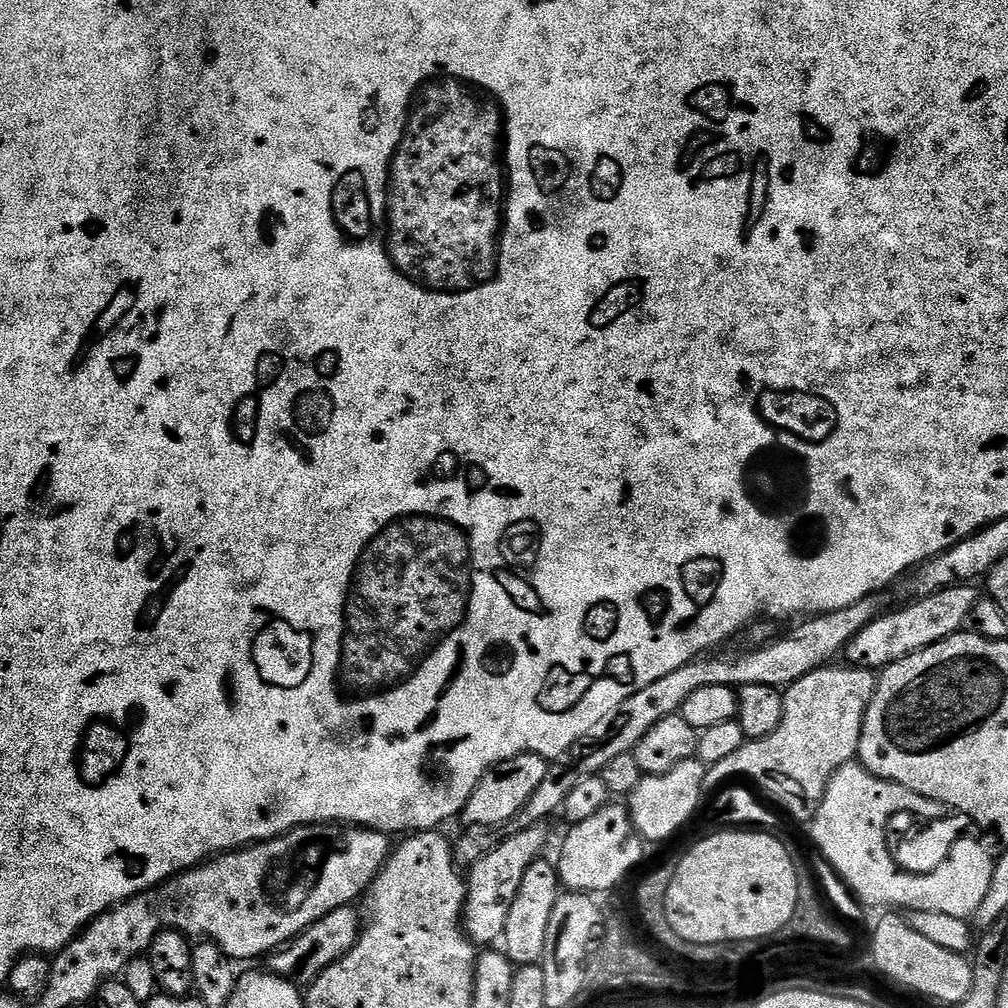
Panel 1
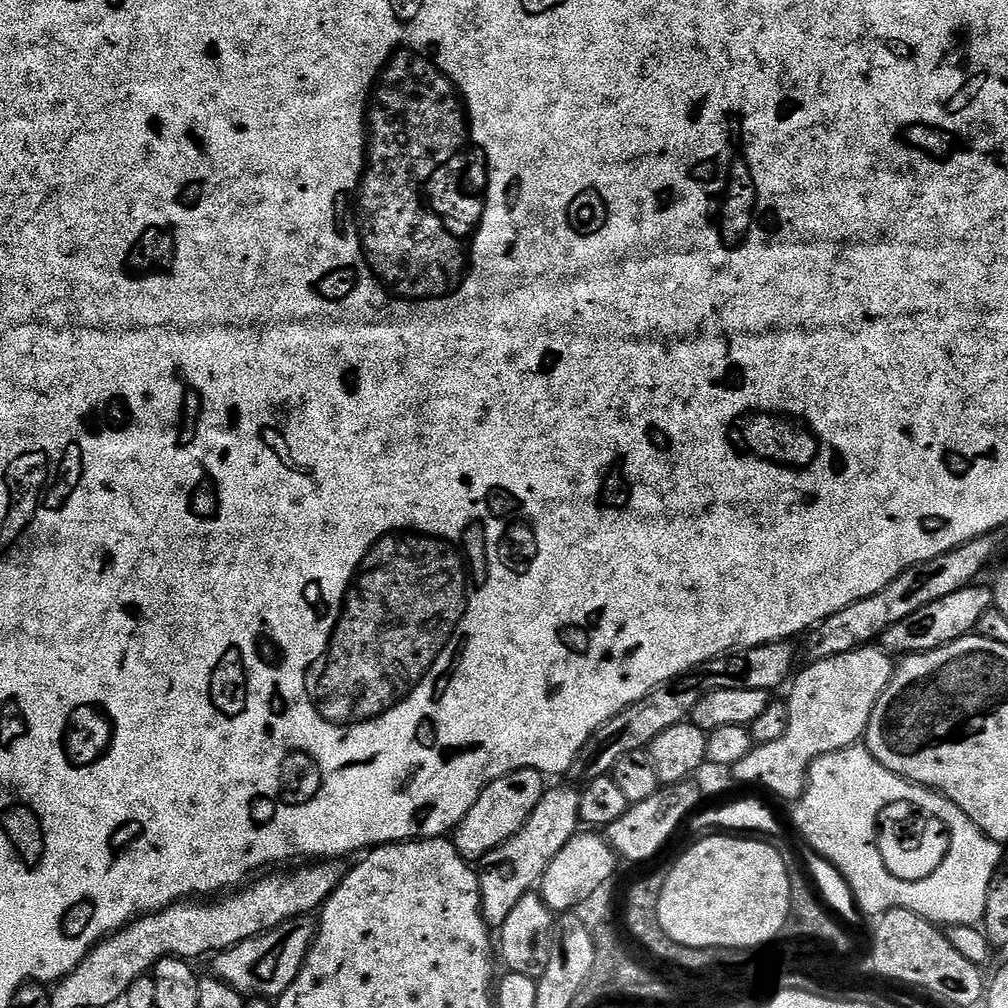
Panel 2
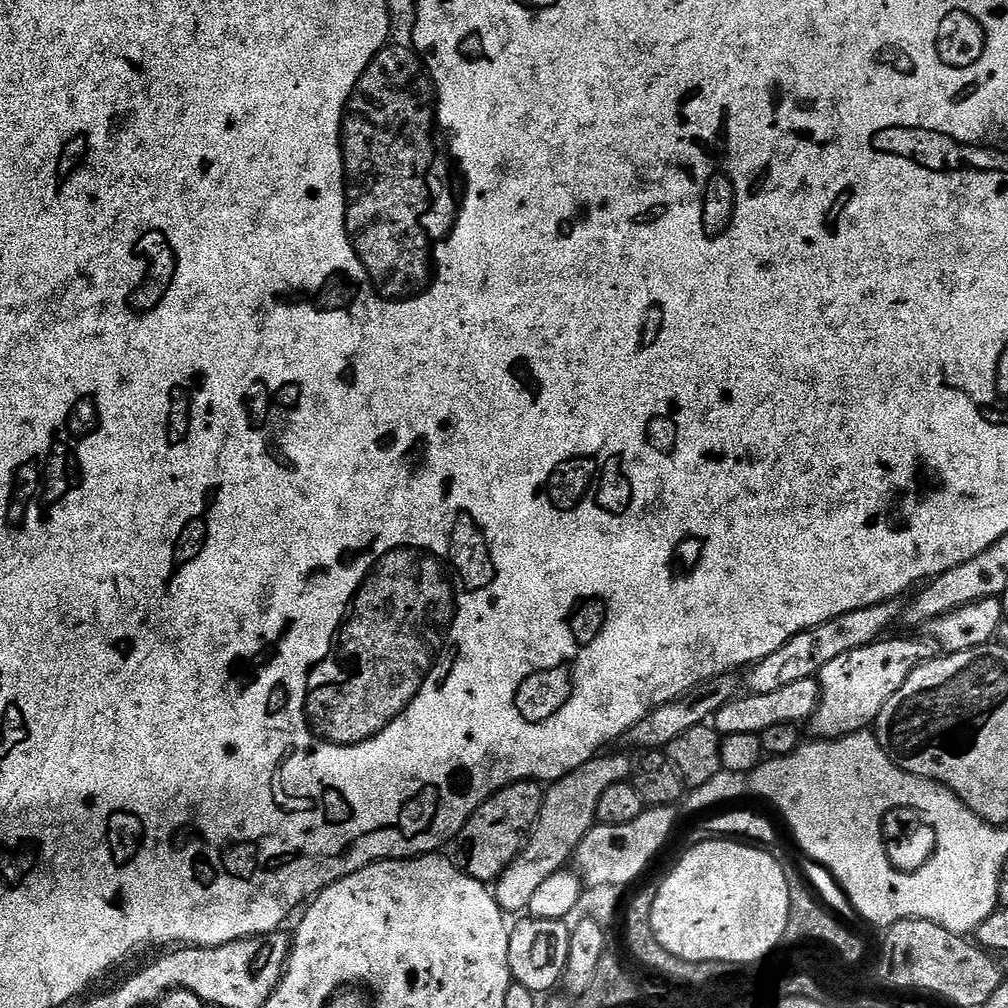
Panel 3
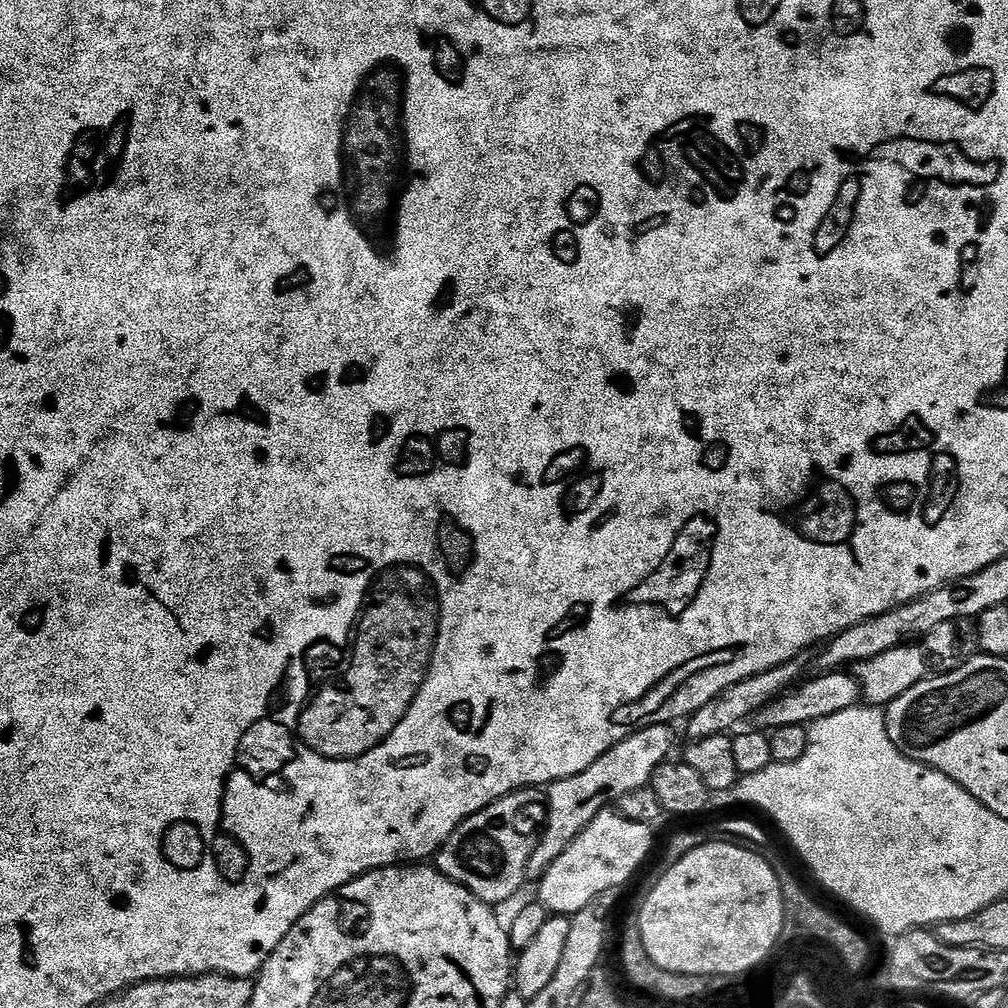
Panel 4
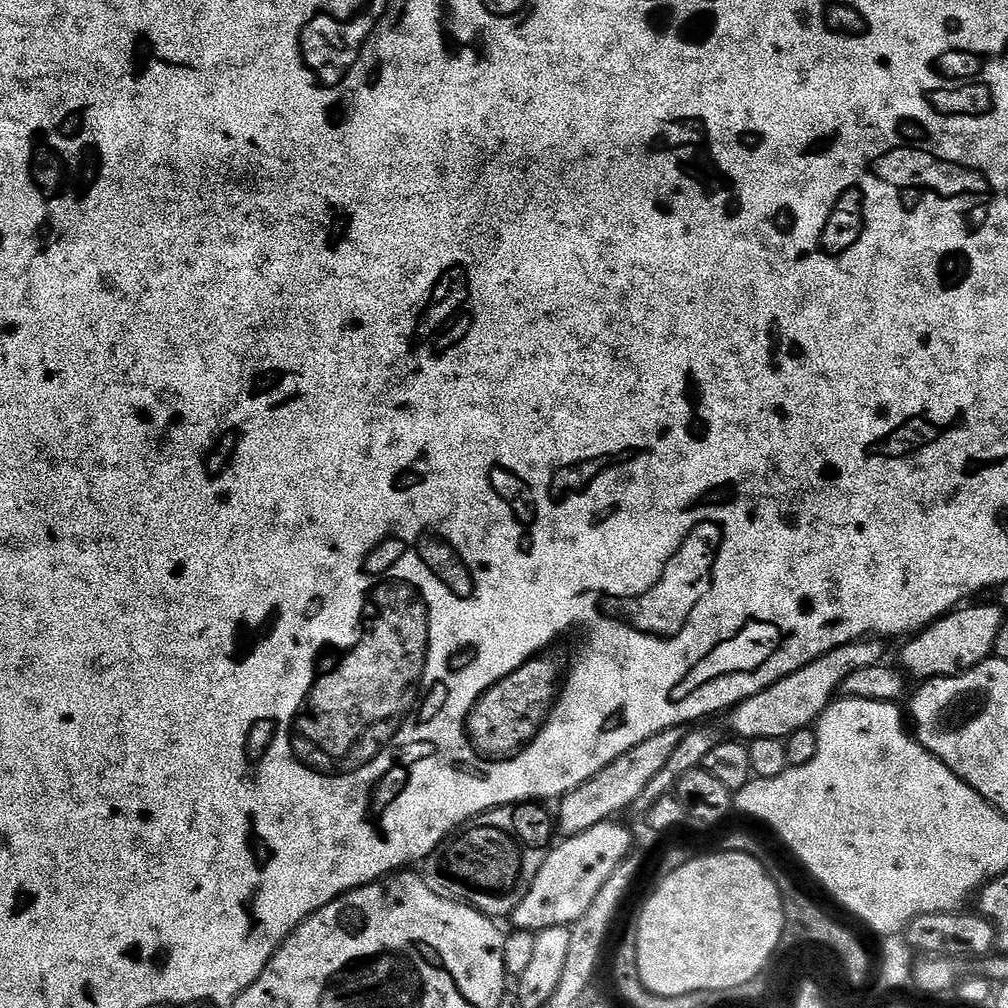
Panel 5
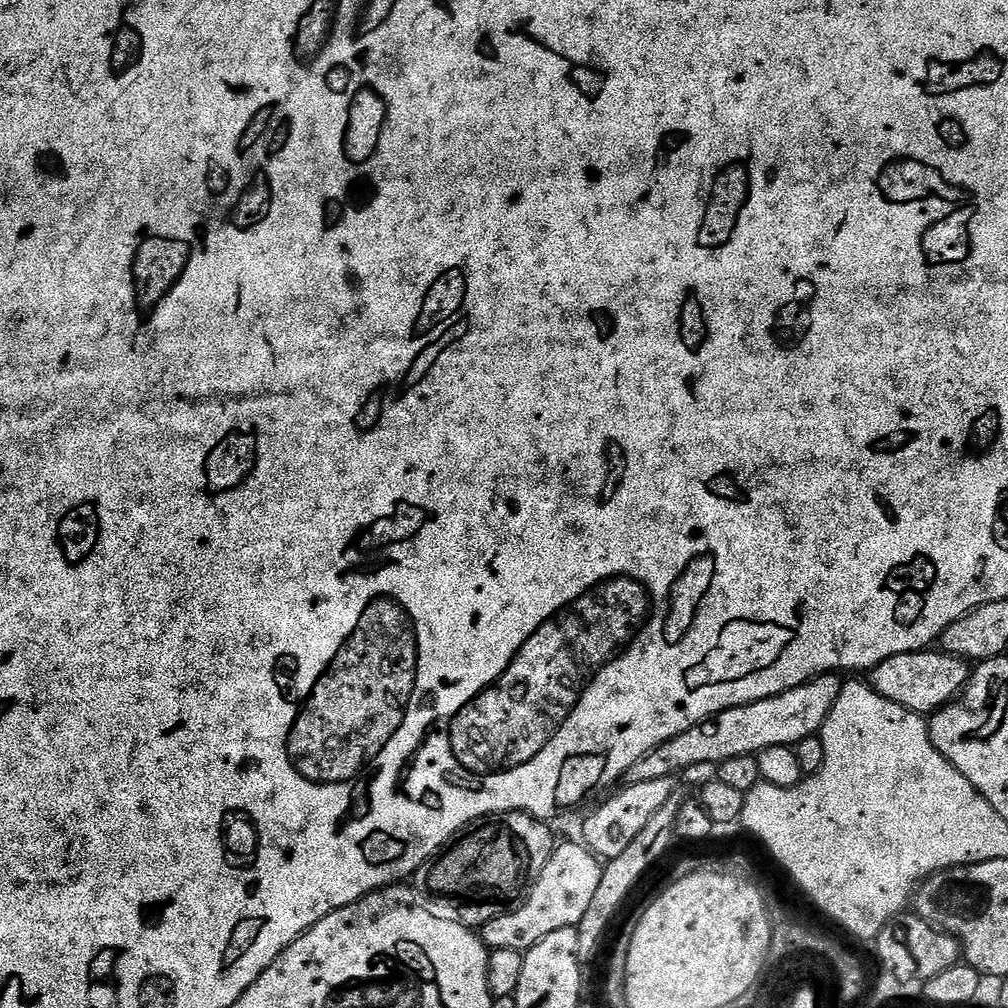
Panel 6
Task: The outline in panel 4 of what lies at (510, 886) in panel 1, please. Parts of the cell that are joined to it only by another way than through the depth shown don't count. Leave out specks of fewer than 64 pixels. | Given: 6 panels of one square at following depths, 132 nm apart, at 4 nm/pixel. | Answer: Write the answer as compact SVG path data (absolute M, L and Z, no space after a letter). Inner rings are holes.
M655 724L649 728L630 734L618 746L606 750L598 762L590 762L586 770L574 774L570 778L556 780L546 792L548 802L548 821L540 833L540 841L530 854L528 863L528 880L539 881L541 876L554 866L554 862L562 855L562 850L598 818L602 811L611 809L622 798L622 794L630 794L630 790L638 790L651 785L654 770L662 766L665 760L673 755L672 747L676 744L676 732L672 724Z

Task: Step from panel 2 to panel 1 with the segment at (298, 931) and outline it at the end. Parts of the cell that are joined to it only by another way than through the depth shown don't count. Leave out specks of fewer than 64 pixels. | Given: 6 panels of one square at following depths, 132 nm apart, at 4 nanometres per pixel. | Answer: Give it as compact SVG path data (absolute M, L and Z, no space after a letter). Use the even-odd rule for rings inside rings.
M349 906L338 910L330 910L330 914L318 918L318 922L314 922L302 934L298 934L294 939L289 940L287 944L277 948L275 952L267 957L267 971L274 976L282 976L284 979L293 982L301 982L300 980L311 982L317 976L321 976L331 964L341 960L356 945L356 938L360 934L362 920L357 909L356 912L354 909L355 907Z

